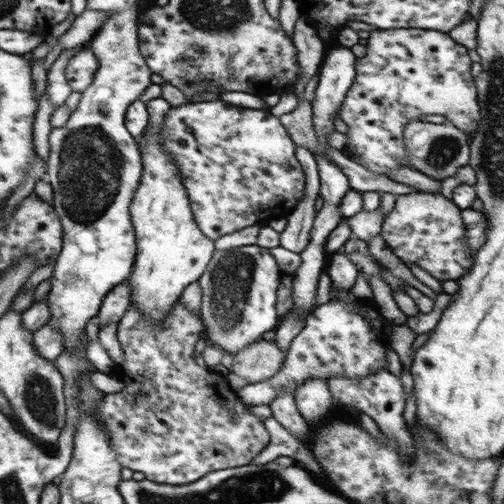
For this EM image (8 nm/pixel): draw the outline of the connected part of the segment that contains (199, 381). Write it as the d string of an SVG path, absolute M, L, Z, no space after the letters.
M177 302L164 320L151 320L151 318L143 316L132 304L117 322L117 326L117 340L120 348L122 348L122 363L115 365L110 375L117 376L121 379L125 387L115 394L102 394L102 399L96 403L96 409L92 409L92 412L96 414L101 420L103 427L108 431L112 450L116 453L116 460L120 466L128 468L133 472L141 472L146 476L147 480L152 480L152 482L158 484L183 485L194 483L196 480L202 479L206 474L216 470L252 464L255 456L258 456L261 450L268 445L270 435L266 427L264 427L264 423L250 412L250 405L246 405L240 399L239 392L234 391L228 385L226 377L221 377L221 374L216 369L208 366L201 368L196 364L196 358L194 356L196 343L206 330L204 329L204 323L198 310L190 311L182 303Z

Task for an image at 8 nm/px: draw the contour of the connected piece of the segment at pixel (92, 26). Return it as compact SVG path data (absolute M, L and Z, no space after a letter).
M92 9L83 11L75 18L70 28L58 38L60 48L70 49L85 42L88 44L108 15L107 12Z

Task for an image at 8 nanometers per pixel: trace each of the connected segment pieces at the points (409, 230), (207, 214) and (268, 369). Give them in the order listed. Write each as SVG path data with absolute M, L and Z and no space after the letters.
M441 192L397 195L394 208L383 220L380 236L398 258L420 266L440 282L462 278L475 261L475 250L469 247L461 208Z
M219 98L172 107L162 125L162 141L182 174L198 228L213 241L262 220L286 217L305 195L305 174L295 155L295 142L268 110L242 108Z
M262 339L234 355L230 372L246 379L249 384L266 383L281 370L285 358L276 340L267 342Z

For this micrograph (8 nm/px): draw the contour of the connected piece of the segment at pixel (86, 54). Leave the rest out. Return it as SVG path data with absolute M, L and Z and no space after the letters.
M89 48L76 53L65 68L65 77L74 92L82 92L93 83L98 70L97 57Z

